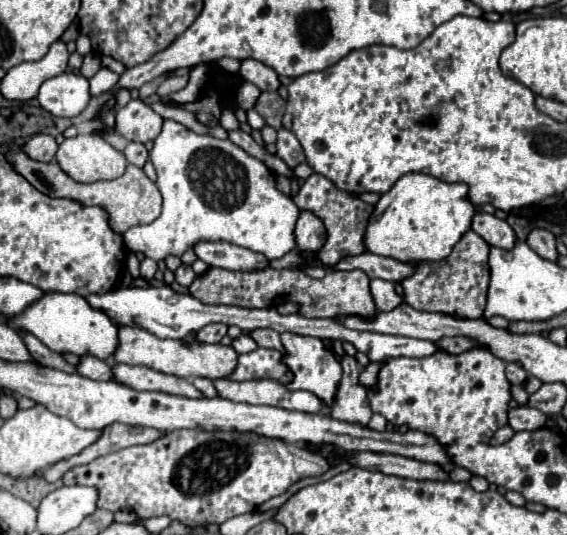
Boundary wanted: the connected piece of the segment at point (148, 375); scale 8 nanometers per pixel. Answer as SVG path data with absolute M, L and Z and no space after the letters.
M112 365L112 377L114 381L128 385L132 389L144 389L144 391L162 391L170 395L182 395L200 399L202 393L194 389L194 385L188 379L180 379L174 375L166 375L160 371L154 371L150 367L138 367L138 365Z

